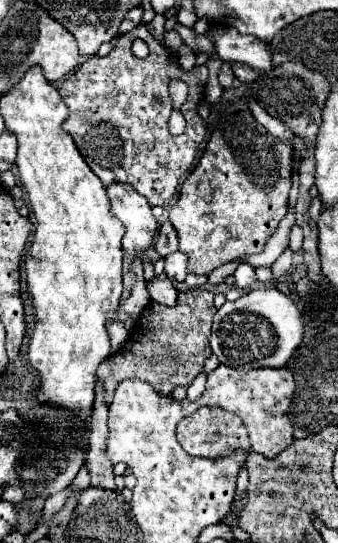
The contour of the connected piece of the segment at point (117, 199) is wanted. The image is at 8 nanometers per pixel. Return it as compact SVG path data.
M125 184L107 186L107 194L111 200L111 214L125 226L123 252L143 256L143 250L153 244L155 230L159 228L147 198L141 196L133 186Z

